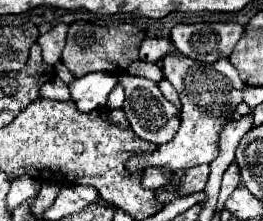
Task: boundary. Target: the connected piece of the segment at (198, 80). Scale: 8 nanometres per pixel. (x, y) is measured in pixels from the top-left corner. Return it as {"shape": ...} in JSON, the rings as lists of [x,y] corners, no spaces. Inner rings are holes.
{"shape":[[[167,54],[161,60],[161,68],[165,78],[173,84],[173,88],[179,94],[181,128],[171,142],[159,146],[155,152],[129,156],[129,160],[125,162],[125,168],[133,174],[149,166],[163,166],[177,172],[191,166],[213,162],[219,154],[219,134],[223,126],[233,120],[233,112],[237,104],[243,102],[245,84],[241,82],[229,58],[223,58],[223,60],[219,58],[215,64],[207,64],[207,62],[195,62],[183,54]]]}

